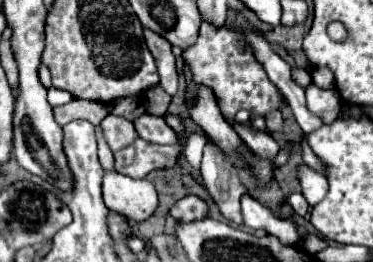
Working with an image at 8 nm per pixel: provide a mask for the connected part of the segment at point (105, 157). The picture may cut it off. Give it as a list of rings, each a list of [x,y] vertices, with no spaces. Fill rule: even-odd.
[[[97,128],[97,142],[99,142],[99,162],[101,162],[101,166],[105,170],[113,170],[113,152],[107,146],[107,142],[105,142],[105,138],[103,138],[99,128]]]

